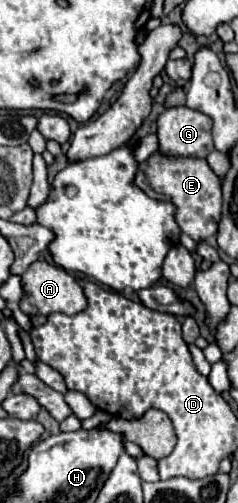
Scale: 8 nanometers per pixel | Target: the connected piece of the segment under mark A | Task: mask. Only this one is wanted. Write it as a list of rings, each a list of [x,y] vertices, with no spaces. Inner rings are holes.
[[[38,260],[34,264],[30,264],[30,268],[22,274],[22,288],[24,288],[24,296],[20,300],[20,310],[28,316],[48,316],[52,312],[64,312],[68,316],[78,314],[86,308],[86,296],[82,286],[76,282],[74,276],[70,276],[68,272],[64,272],[58,266],[48,264],[46,260]]]

